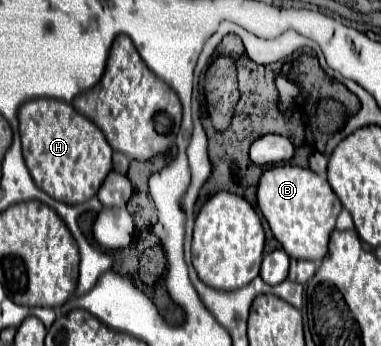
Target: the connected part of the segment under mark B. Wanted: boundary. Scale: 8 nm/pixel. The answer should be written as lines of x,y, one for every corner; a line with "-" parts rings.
275,166
269,168
257,186
257,202
269,222
273,236
281,242
291,258
319,262
327,254
329,236
335,230
335,220
341,212
341,202
331,190
329,182
309,168

